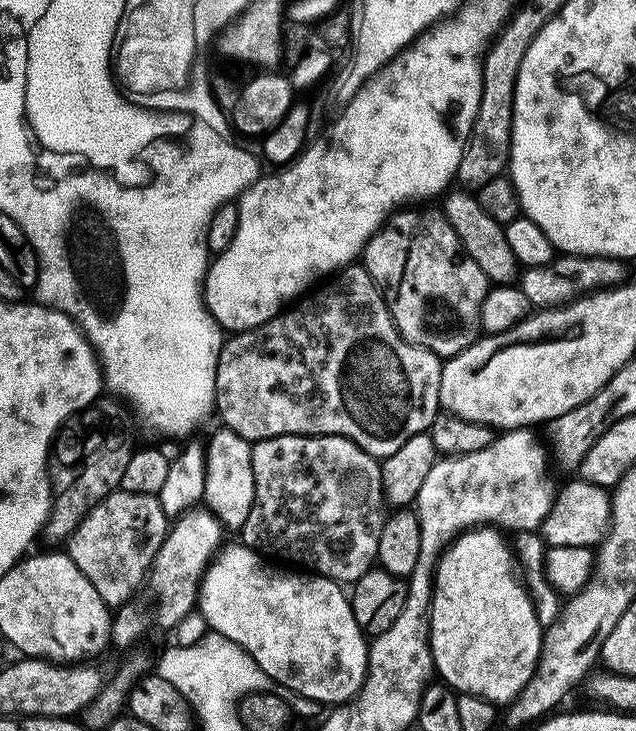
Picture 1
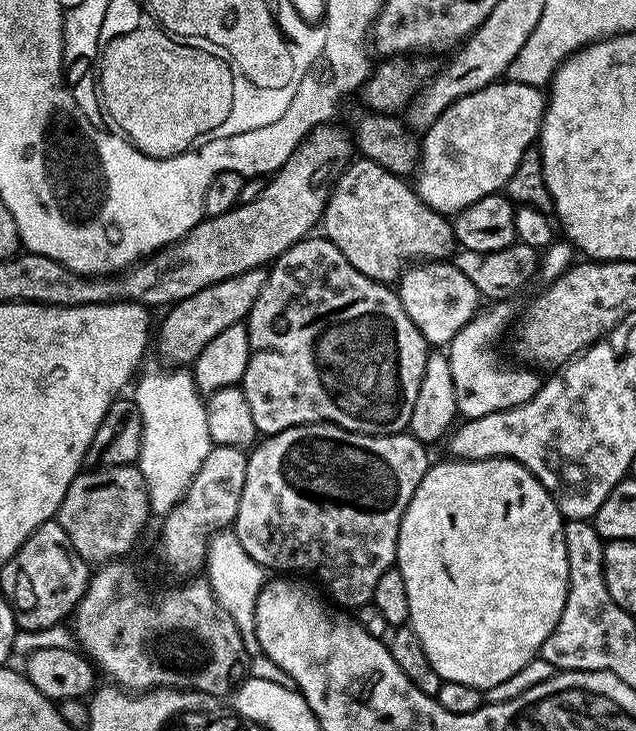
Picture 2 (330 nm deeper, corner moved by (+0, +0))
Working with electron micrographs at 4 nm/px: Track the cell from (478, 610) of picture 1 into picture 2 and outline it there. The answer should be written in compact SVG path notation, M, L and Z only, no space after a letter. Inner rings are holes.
M447 458L441 464L433 463L428 472L418 482L418 490L414 490L414 498L410 498L410 506L406 506L406 514L402 514L402 526L398 530L396 543L395 567L399 568L406 582L406 598L410 598L410 614L408 624L418 634L418 642L422 642L422 650L426 650L426 658L430 658L430 666L438 670L441 681L463 682L465 686L474 686L487 690L498 686L498 682L506 682L522 670L531 660L540 655L540 648L550 638L550 630L558 626L558 618L562 618L562 606L568 593L568 563L566 562L566 538L564 537L565 519L560 515L558 506L552 495L544 489L542 482L530 474L516 460L457 460Z

